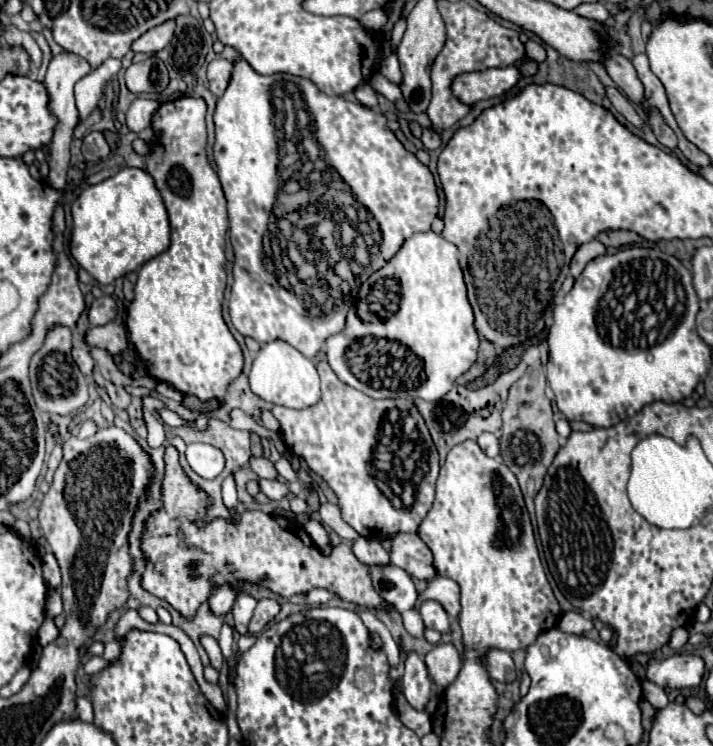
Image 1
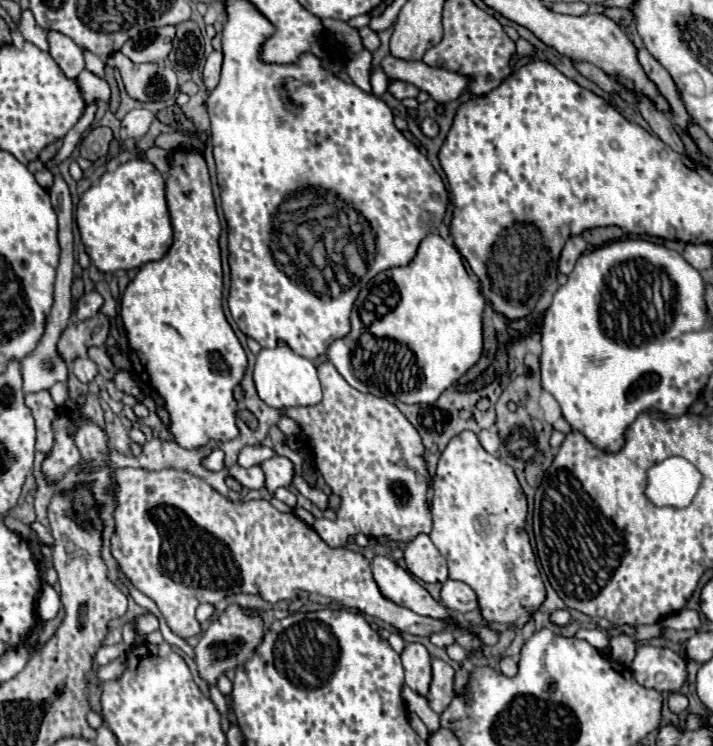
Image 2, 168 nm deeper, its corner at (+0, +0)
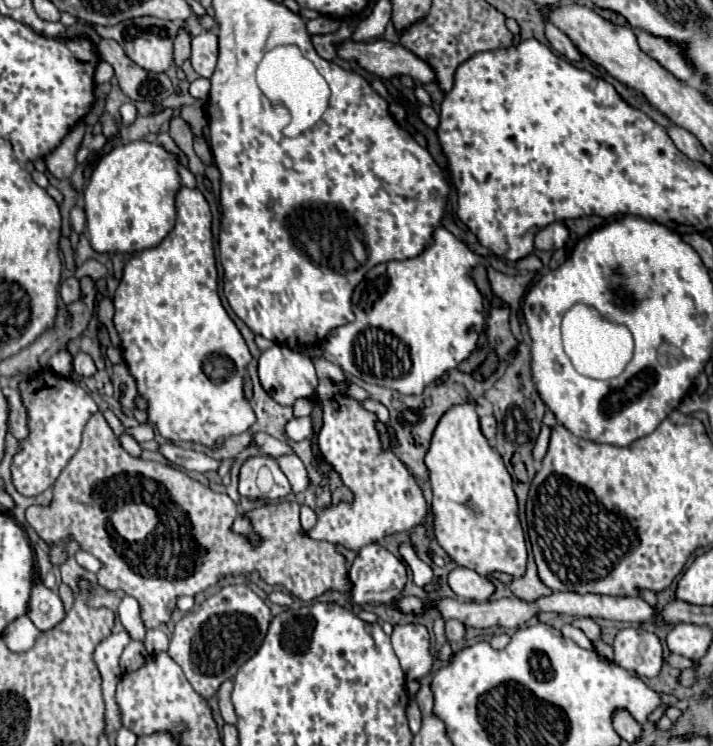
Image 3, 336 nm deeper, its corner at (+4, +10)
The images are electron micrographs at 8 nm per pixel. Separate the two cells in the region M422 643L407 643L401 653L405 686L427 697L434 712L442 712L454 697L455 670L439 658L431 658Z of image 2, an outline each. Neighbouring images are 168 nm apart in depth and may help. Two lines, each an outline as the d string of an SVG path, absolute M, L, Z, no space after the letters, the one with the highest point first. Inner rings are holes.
M407 643L401 653L405 672L405 686L417 694L428 695L432 682L431 655L422 643Z
M431 658L432 682L427 697L434 712L442 712L454 697L455 670L439 658Z

